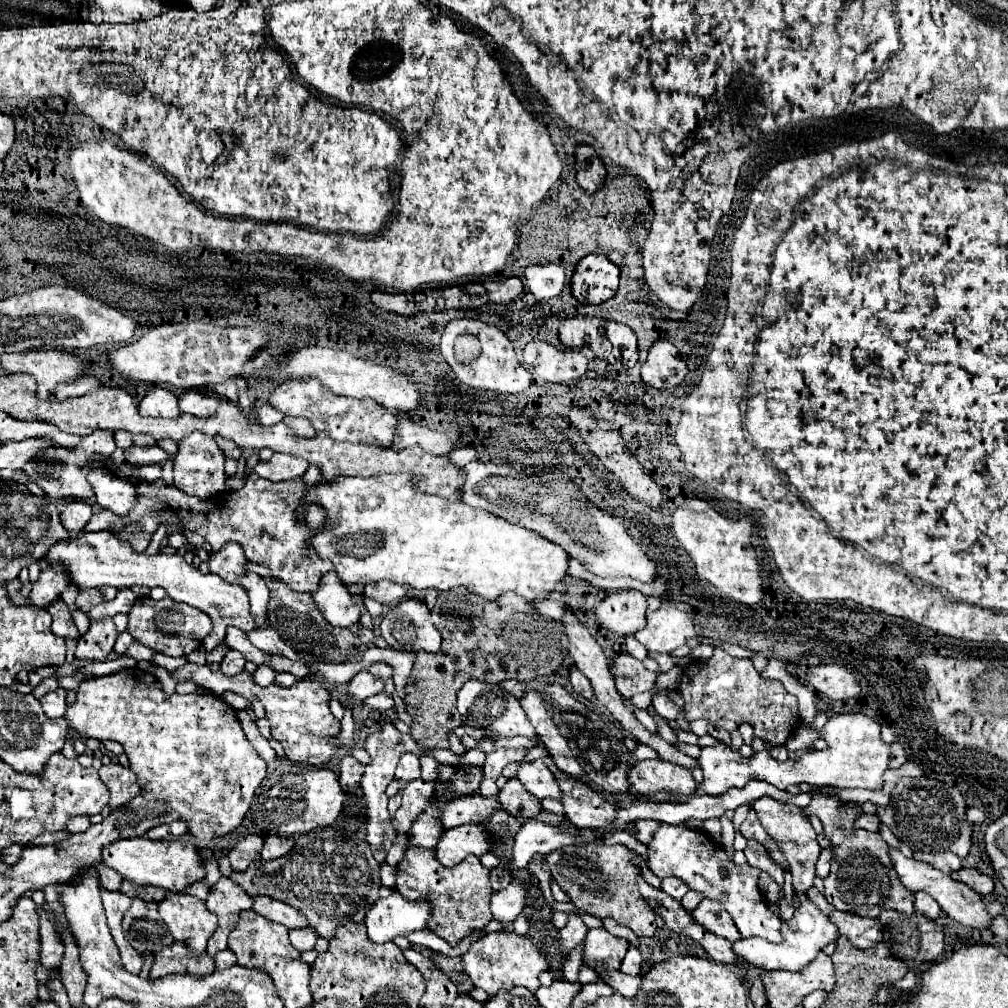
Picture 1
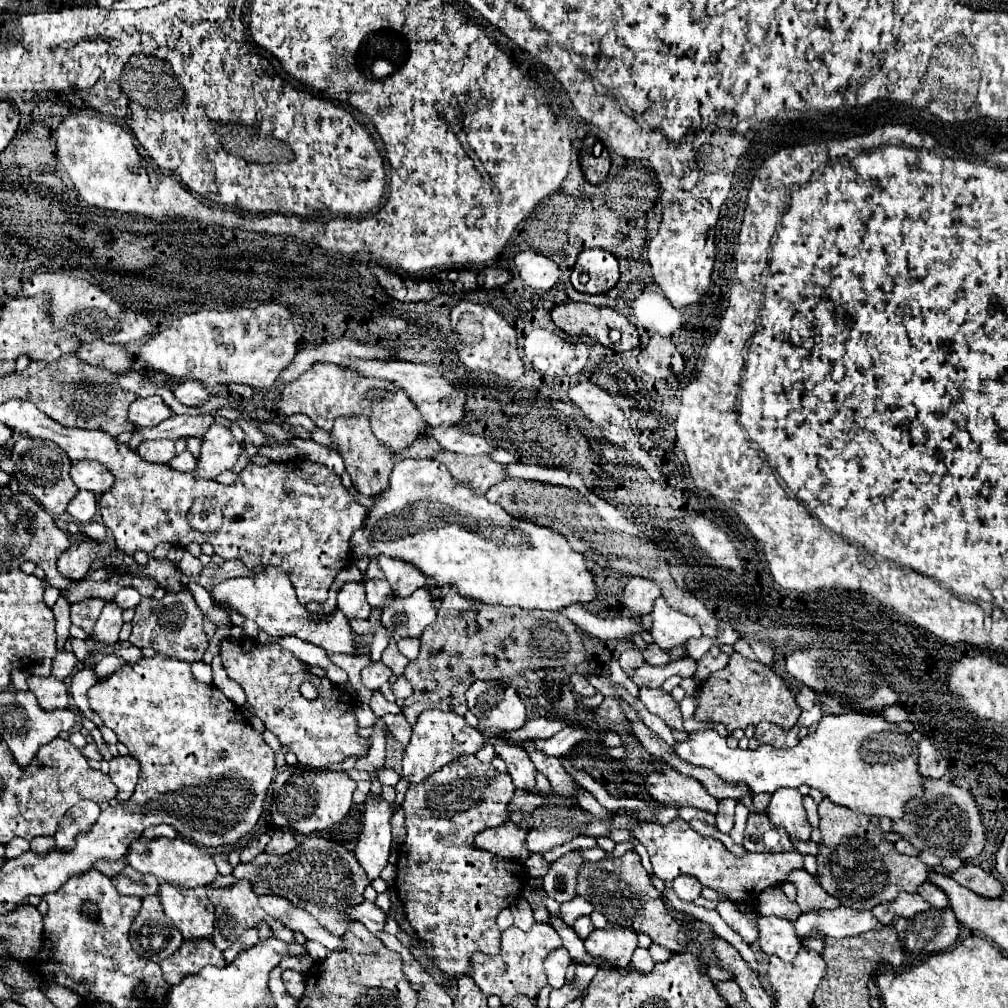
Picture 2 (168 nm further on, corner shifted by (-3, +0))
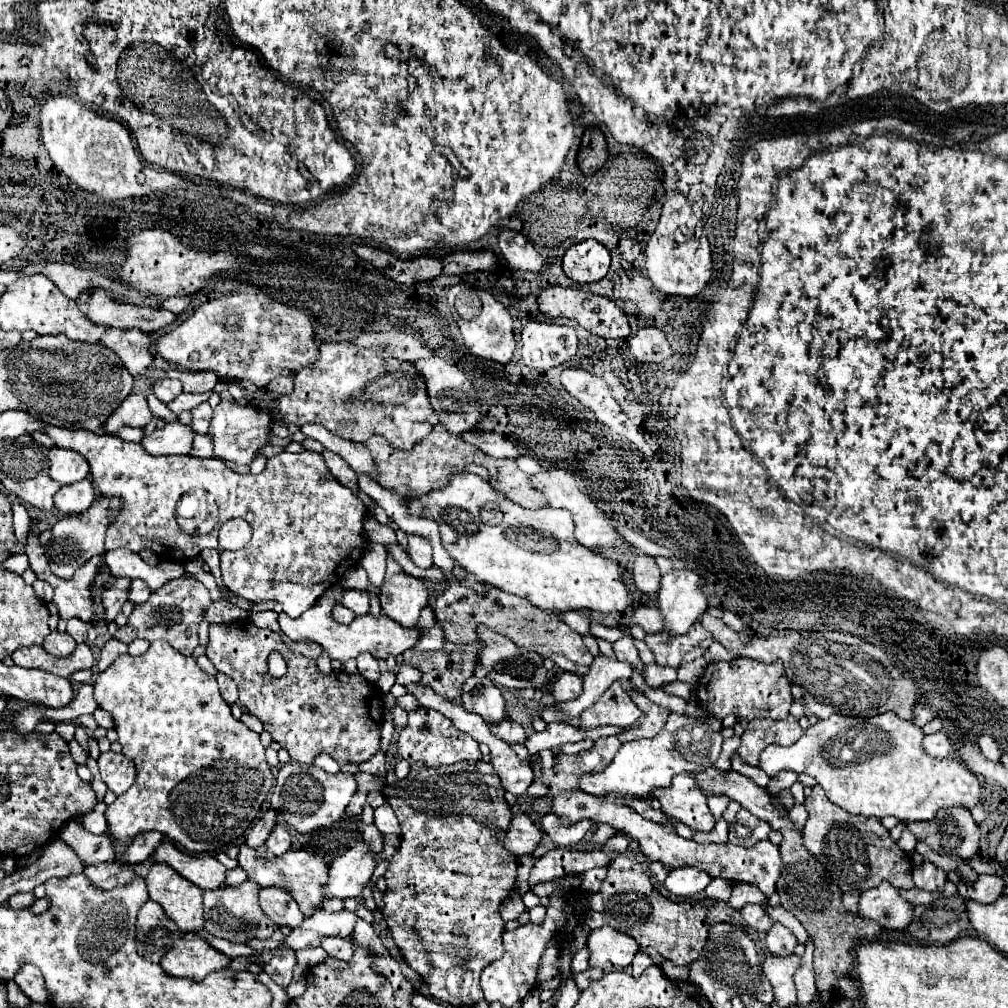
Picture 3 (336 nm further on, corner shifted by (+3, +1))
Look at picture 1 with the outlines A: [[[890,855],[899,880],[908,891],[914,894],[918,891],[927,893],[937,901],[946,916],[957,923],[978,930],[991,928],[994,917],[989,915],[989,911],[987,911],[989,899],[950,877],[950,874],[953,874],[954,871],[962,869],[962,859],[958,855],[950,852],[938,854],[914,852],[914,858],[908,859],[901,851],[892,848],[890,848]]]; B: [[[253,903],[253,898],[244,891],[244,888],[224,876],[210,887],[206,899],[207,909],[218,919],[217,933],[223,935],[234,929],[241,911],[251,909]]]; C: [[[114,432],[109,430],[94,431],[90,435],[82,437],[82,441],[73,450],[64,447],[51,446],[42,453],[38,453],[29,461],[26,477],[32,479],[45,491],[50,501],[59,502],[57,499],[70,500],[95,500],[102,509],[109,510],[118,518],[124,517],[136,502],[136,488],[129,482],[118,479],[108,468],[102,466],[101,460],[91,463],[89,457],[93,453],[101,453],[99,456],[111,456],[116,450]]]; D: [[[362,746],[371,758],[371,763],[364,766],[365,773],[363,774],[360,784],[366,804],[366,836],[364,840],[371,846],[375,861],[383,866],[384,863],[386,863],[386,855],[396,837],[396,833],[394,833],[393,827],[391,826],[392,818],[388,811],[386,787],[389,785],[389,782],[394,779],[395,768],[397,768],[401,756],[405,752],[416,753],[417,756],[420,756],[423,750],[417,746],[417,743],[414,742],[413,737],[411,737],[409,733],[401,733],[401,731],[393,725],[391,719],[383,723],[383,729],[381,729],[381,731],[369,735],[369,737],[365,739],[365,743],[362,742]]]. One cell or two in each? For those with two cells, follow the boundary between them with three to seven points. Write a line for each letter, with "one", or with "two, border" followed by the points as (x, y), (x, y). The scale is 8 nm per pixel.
A: two, border (914, 858), (932, 866), (949, 874)
B: one
C: two, border (101, 466), (94, 467), (85, 476), (92, 490), (93, 498)
D: one

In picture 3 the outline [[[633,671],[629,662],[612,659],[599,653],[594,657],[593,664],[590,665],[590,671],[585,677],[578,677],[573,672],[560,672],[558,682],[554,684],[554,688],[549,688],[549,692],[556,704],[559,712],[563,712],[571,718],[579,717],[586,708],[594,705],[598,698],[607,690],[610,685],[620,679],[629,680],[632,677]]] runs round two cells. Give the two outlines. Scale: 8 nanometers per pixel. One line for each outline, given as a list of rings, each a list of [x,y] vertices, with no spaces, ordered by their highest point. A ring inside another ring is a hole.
[[[599,653],[594,657],[590,671],[583,677],[583,691],[578,698],[557,703],[559,712],[571,718],[579,717],[586,708],[594,705],[610,685],[620,679],[629,680],[633,671],[629,662],[612,659]]]
[[[560,672],[558,682],[554,684],[554,688],[549,688],[549,692],[554,700],[554,703],[564,703],[574,700],[582,694],[583,691],[583,677],[578,677],[573,672]]]

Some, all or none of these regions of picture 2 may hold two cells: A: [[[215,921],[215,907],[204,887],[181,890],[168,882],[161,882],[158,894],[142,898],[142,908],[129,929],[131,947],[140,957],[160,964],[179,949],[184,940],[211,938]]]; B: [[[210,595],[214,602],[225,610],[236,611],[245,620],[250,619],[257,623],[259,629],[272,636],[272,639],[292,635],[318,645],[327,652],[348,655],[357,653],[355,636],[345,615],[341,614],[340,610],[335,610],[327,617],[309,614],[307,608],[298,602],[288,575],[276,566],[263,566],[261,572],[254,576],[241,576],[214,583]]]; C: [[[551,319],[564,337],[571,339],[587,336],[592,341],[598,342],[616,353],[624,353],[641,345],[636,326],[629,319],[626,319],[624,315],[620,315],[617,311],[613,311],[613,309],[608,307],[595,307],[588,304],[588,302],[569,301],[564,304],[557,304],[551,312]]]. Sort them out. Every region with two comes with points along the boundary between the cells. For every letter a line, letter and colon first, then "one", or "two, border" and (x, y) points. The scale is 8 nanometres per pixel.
A: two, border (157, 894), (163, 912), (185, 939)
B: one
C: one

